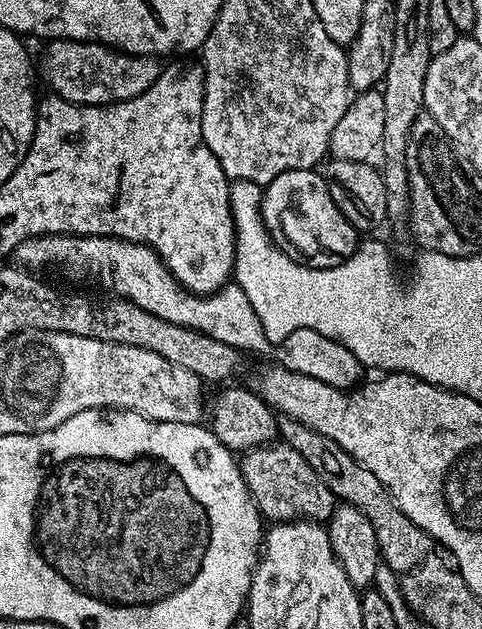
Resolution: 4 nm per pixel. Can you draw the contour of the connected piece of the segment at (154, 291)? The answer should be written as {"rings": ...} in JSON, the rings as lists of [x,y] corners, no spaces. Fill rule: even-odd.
{"rings":[[[48,234],[20,244],[17,256],[24,260],[22,261],[24,265],[60,264],[67,272],[76,272],[79,276],[92,276],[103,287],[100,289],[124,296],[126,300],[141,306],[141,310],[157,314],[157,318],[165,318],[167,322],[193,328],[206,336],[217,338],[217,342],[225,342],[225,346],[233,346],[244,353],[260,352],[263,355],[260,357],[263,358],[272,355],[273,343],[265,336],[261,322],[258,321],[253,306],[249,304],[245,290],[241,290],[239,284],[228,283],[218,293],[208,296],[180,290],[159,257],[144,244],[106,237]]]}

